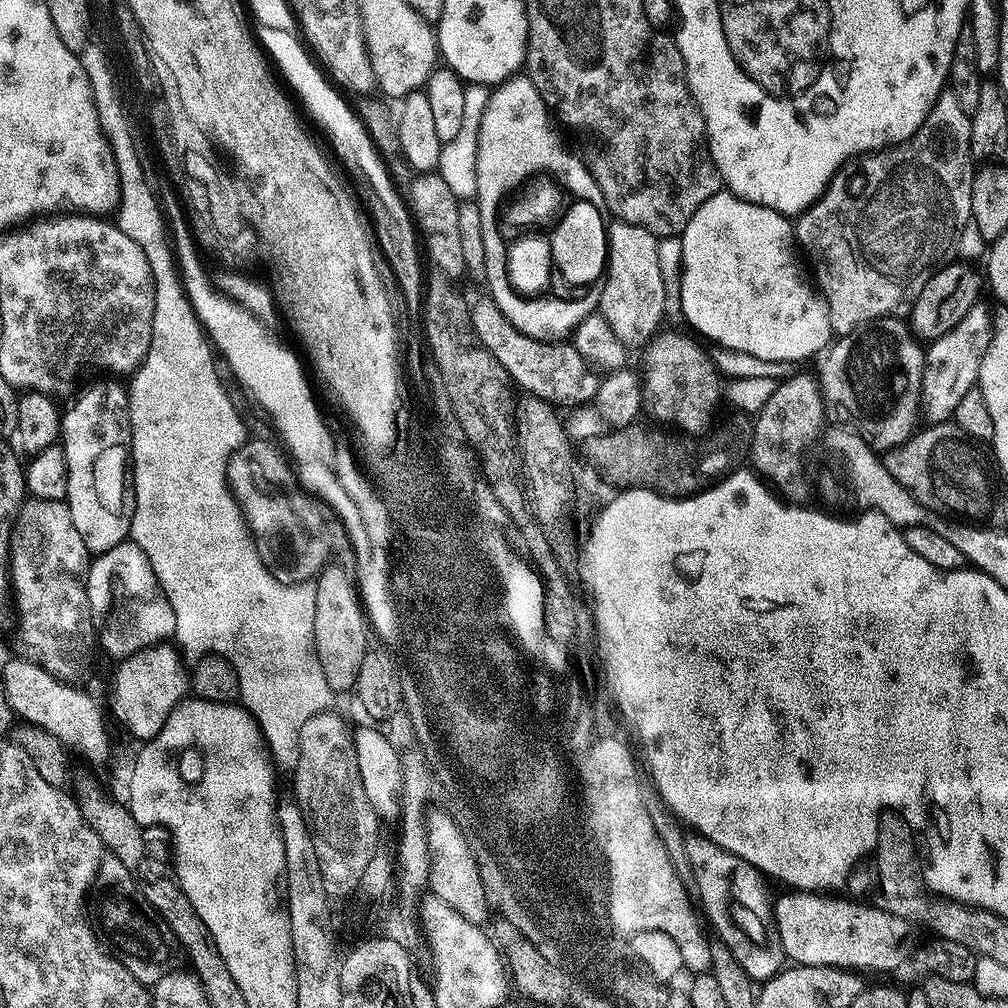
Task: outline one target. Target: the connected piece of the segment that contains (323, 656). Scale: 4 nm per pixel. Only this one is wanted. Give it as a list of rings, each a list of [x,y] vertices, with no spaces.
[[[335,562],[329,563],[315,577],[314,583],[314,646],[322,674],[326,674],[326,686],[330,686],[334,694],[351,693],[356,686],[358,666],[362,666],[362,658],[370,651],[370,625],[349,569],[347,572]]]

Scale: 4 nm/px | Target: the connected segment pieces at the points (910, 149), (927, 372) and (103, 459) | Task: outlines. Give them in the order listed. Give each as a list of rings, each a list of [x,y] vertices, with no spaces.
[[[945,90],[936,97],[934,106],[930,114],[922,122],[922,126],[909,140],[902,144],[893,144],[887,148],[882,148],[878,152],[870,152],[863,156],[855,157],[842,165],[832,176],[832,181],[824,189],[824,193],[811,206],[801,212],[794,220],[794,231],[796,233],[797,245],[804,248],[803,255],[812,259],[811,271],[814,273],[814,284],[821,296],[824,297],[828,313],[830,314],[830,326],[833,333],[843,334],[852,332],[855,328],[860,328],[863,324],[868,324],[872,320],[877,320],[883,316],[907,317],[912,310],[912,304],[922,294],[926,282],[939,268],[944,267],[953,259],[957,251],[957,240],[963,234],[964,228],[972,219],[972,203],[970,194],[972,193],[972,178],[974,175],[974,157],[970,146],[970,134],[972,133],[972,117],[965,114],[958,98],[954,98],[951,90]]]
[[[978,302],[942,338],[931,341],[924,353],[924,377],[920,383],[922,416],[928,424],[943,424],[951,421],[955,407],[965,397],[966,392],[978,384],[982,358],[990,346],[993,313],[988,312],[984,302]]]
[[[96,384],[82,392],[71,401],[73,404],[68,412],[66,408],[60,421],[60,440],[68,467],[66,503],[78,534],[82,534],[82,542],[86,542],[86,550],[93,557],[98,557],[106,550],[125,543],[132,530],[136,489],[130,479],[130,392],[120,384]]]

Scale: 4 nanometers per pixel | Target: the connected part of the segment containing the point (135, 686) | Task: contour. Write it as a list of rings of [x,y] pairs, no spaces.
[[[165,642],[138,650],[138,654],[130,654],[119,661],[117,668],[112,710],[117,720],[139,741],[151,740],[162,730],[166,718],[177,704],[189,693],[190,672],[186,661],[171,643]]]

